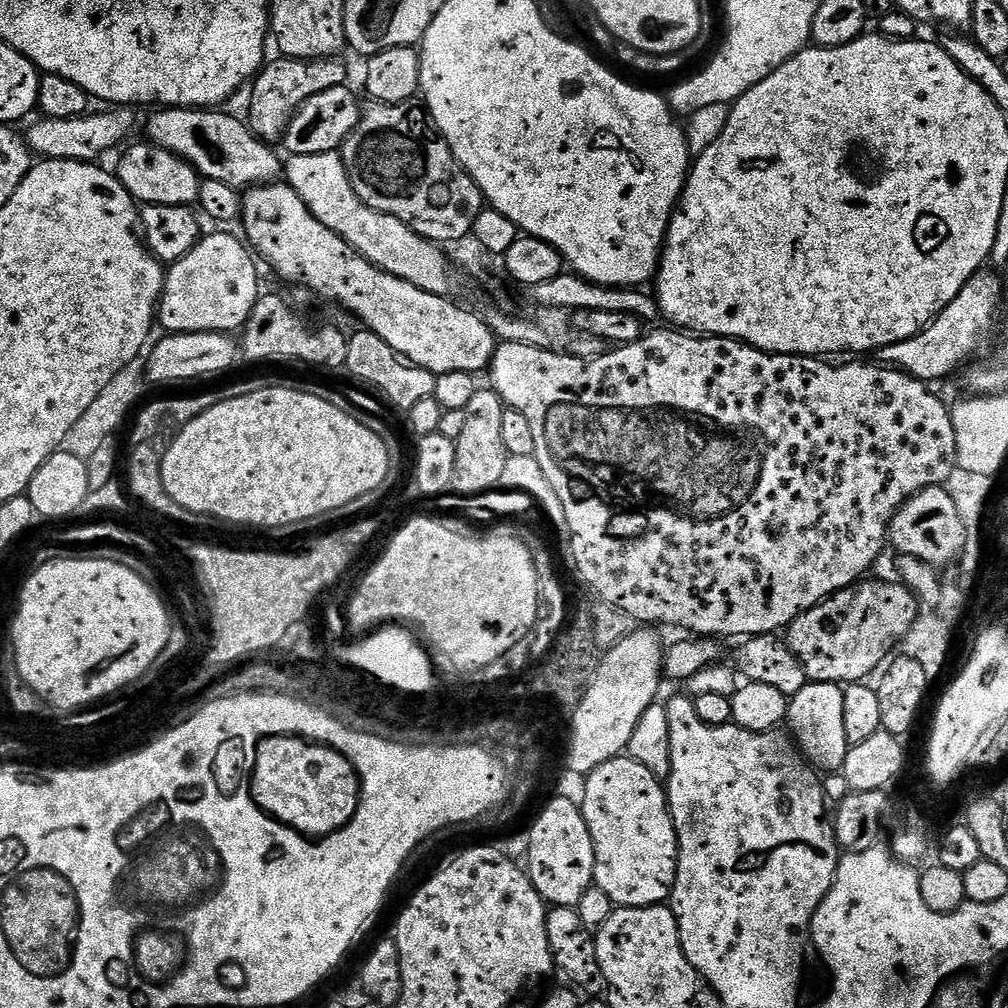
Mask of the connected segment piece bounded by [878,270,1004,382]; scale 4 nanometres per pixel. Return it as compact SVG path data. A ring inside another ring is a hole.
M981 270L970 278L970 282L966 282L966 286L962 286L958 298L946 305L914 339L879 349L879 363L898 368L916 380L944 380L960 367L963 369L979 361L983 352L991 350L1000 332L1000 307L1003 304L1004 288L999 278L991 276L988 270Z

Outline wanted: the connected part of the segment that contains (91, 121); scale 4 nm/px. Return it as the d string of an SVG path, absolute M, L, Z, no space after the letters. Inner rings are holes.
M116 106L104 111L108 112L100 112L97 116L85 114L73 120L37 119L37 124L26 132L28 147L37 157L49 160L99 161L103 152L119 149L125 143L123 140L136 128L136 116L132 113L135 111L131 107Z

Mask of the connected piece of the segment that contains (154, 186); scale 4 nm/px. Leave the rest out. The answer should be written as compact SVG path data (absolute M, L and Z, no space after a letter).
M151 142L136 144L133 148L125 147L119 153L120 161L114 167L114 175L120 185L131 194L133 200L141 205L192 206L200 199L202 177L192 165L180 156L170 154Z

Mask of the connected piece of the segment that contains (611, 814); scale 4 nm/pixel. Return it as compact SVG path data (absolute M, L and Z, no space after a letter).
M621 754L615 760L607 760L602 766L598 766L587 773L584 784L584 800L582 799L582 811L586 818L586 824L592 834L592 841L596 850L596 879L595 887L606 890L610 894L613 905L621 908L648 908L652 904L664 904L672 895L672 887L676 884L676 871L680 865L680 836L676 833L676 827L672 821L672 811L668 809L668 793L661 777L654 775L646 766L642 766L637 760Z

